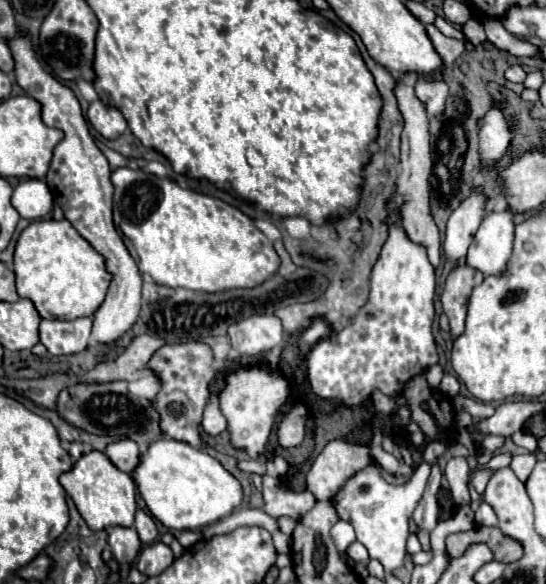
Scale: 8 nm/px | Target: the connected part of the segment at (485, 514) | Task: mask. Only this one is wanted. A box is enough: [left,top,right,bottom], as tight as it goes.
[476,502,498,526]

